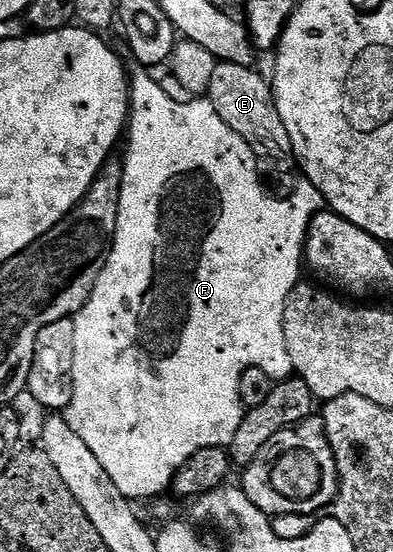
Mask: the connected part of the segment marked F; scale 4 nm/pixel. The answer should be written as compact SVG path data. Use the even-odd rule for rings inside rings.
M140 71L140 72L138 72L138 73L137 73L137 75L135 75L135 74L133 74L133 75L132 75L132 76L131 76L131 79L130 79L130 114L129 114L129 116L128 116L128 125L127 125L127 128L126 128L126 139L129 139L129 143L128 143L128 156L126 156L126 157L124 157L124 156L123 156L123 159L122 159L122 162L123 162L123 165L124 165L124 180L123 180L123 181L122 181L122 197L121 197L121 198L120 198L120 204L119 204L119 205L118 205L118 229L117 229L117 230L116 230L116 236L115 236L115 237L114 237L114 245L113 245L113 246L112 246L112 252L111 252L111 253L110 253L110 257L109 257L109 258L108 258L108 260L107 260L107 261L106 261L106 265L105 265L105 266L104 266L104 268L103 268L103 269L102 269L102 273L101 273L101 274L100 274L100 276L99 276L99 277L98 277L98 281L97 281L97 282L96 282L96 284L95 284L95 285L94 285L94 293L93 293L93 294L92 294L92 296L91 296L91 297L90 297L90 301L86 301L86 305L85 305L85 306L84 306L84 307L83 307L83 308L82 308L82 309L81 309L81 311L79 311L79 313L77 313L77 315L76 315L76 316L74 316L74 369L73 369L73 370L72 370L72 400L71 400L71 401L70 401L70 405L69 405L69 406L68 406L68 407L66 407L66 408L64 408L64 410L63 410L63 412L62 412L62 414L63 414L63 417L64 417L64 419L65 419L65 420L66 420L66 422L68 422L68 424L69 424L69 425L70 425L70 429L74 429L74 433L78 433L78 437L82 437L82 441L86 441L86 446L87 446L87 447L88 447L88 448L90 448L90 453L94 453L94 457L98 457L98 461L99 461L99 462L100 462L100 463L101 463L101 465L102 465L102 469L106 469L106 474L107 474L107 475L108 475L108 476L110 476L110 481L114 481L114 485L118 485L118 493L122 493L122 494L123 494L123 495L125 495L125 496L126 496L126 498L127 498L127 499L128 499L128 500L129 500L129 501L137 501L137 500L136 500L136 499L152 499L152 498L154 498L154 497L155 497L155 495L160 495L160 494L162 494L162 493L163 493L163 491L165 491L165 492L167 492L167 491L168 491L168 490L169 490L169 488L171 488L171 486L172 486L172 479L173 479L173 478L174 478L174 477L175 477L175 475L176 475L176 471L177 471L177 470L178 470L178 469L182 469L182 465L186 465L186 461L190 461L190 460L191 460L191 459L192 459L192 458L193 458L193 457L194 457L194 453L198 453L198 449L210 449L210 448L211 448L211 447L223 447L223 448L227 448L227 447L228 447L228 446L229 446L229 445L230 445L230 444L232 444L232 442L233 442L233 441L234 441L234 433L238 433L238 425L242 425L242 421L243 421L243 420L244 420L244 417L245 417L245 414L246 414L246 408L245 408L245 406L244 406L244 403L243 403L243 401L242 401L242 400L240 400L240 394L239 394L239 393L238 393L238 381L242 381L242 373L246 373L246 369L250 369L250 368L251 368L251 367L257 367L257 368L258 368L258 369L262 369L262 373L270 373L270 377L271 377L271 378L272 378L272 380L273 380L273 381L279 381L279 380L282 380L282 379L287 379L287 378L289 378L289 376L291 376L291 375L292 375L292 374L293 374L293 369L292 369L292 362L291 362L291 361L290 361L290 353L289 353L289 352L288 352L288 350L287 350L287 349L286 349L286 333L285 333L285 332L284 332L284 310L285 310L285 309L286 309L286 301L287 301L287 300L288 300L288 298L289 298L289 297L290 297L290 293L291 293L291 292L292 292L292 291L293 291L293 289L295 289L295 287L296 287L296 284L297 284L297 283L299 283L299 282L301 282L301 279L302 279L302 275L300 275L300 267L301 267L301 271L302 271L302 264L303 264L303 263L304 263L304 262L305 262L305 258L304 258L304 243L305 243L305 242L306 242L306 241L307 241L307 239L308 239L308 226L310 226L310 224L312 224L312 219L313 219L313 218L314 218L314 217L315 217L315 216L316 216L316 214L317 214L317 213L319 213L319 212L321 212L321 211L323 211L323 210L325 210L325 207L326 207L326 204L325 204L325 201L324 201L324 198L323 198L323 197L322 197L322 193L318 193L318 189L317 189L317 188L316 188L316 187L315 187L315 185L313 185L313 183L310 183L310 182L307 182L307 181L300 181L300 184L298 184L298 185L297 185L297 187L296 187L296 188L294 188L294 189L293 189L293 191L292 191L292 196L290 196L290 197L289 197L289 199L271 199L271 197L270 197L270 196L268 196L268 195L267 195L267 193L266 193L266 192L264 192L264 187L263 187L263 185L262 185L262 184L260 184L260 171L259 171L259 169L258 169L258 168L256 168L256 166L258 166L258 160L257 160L257 157L256 157L256 155L255 155L255 153L253 153L253 152L252 152L252 150L251 150L251 149L250 149L250 145L246 145L246 141L242 141L242 137L238 137L238 133L234 133L234 129L230 129L230 125L226 125L226 121L222 121L222 117L218 117L218 113L217 113L217 112L216 112L216 110L215 110L215 109L214 109L214 105L213 105L213 104L212 104L212 102L210 102L210 100L208 100L208 99L207 99L207 97L188 97L188 98L185 98L185 100L186 100L186 101L185 101L185 103L179 103L179 101L178 101L178 100L176 100L176 99L171 99L171 97L170 97L170 96L168 96L168 95L167 95L167 93L166 93L166 92L164 92L164 91L163 91L163 89L162 89L162 88L160 88L160 87L159 87L159 85L158 85L158 84L156 84L156 83L155 83L155 81L154 81L154 80L152 80L152 79L151 79L151 77L150 77L150 76L148 76L148 75L147 75L147 73L146 73L146 72L144 72L144 71Z

